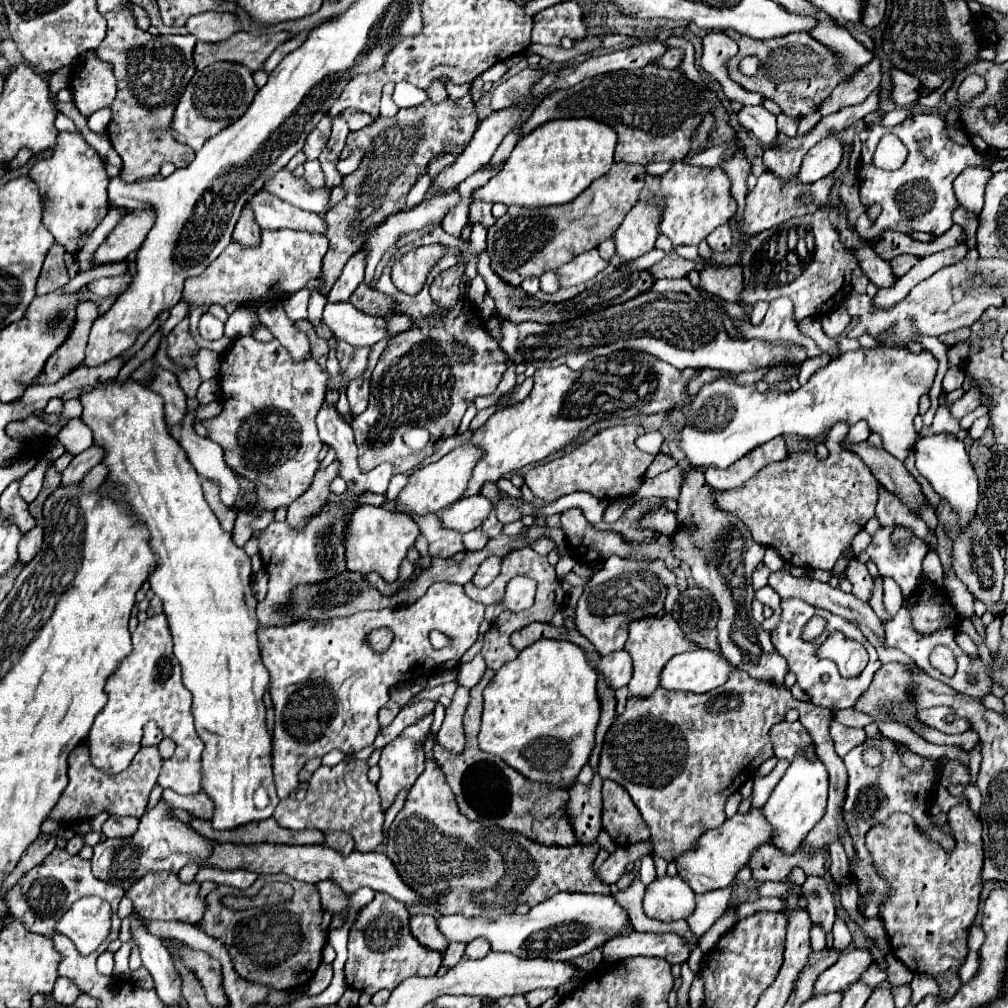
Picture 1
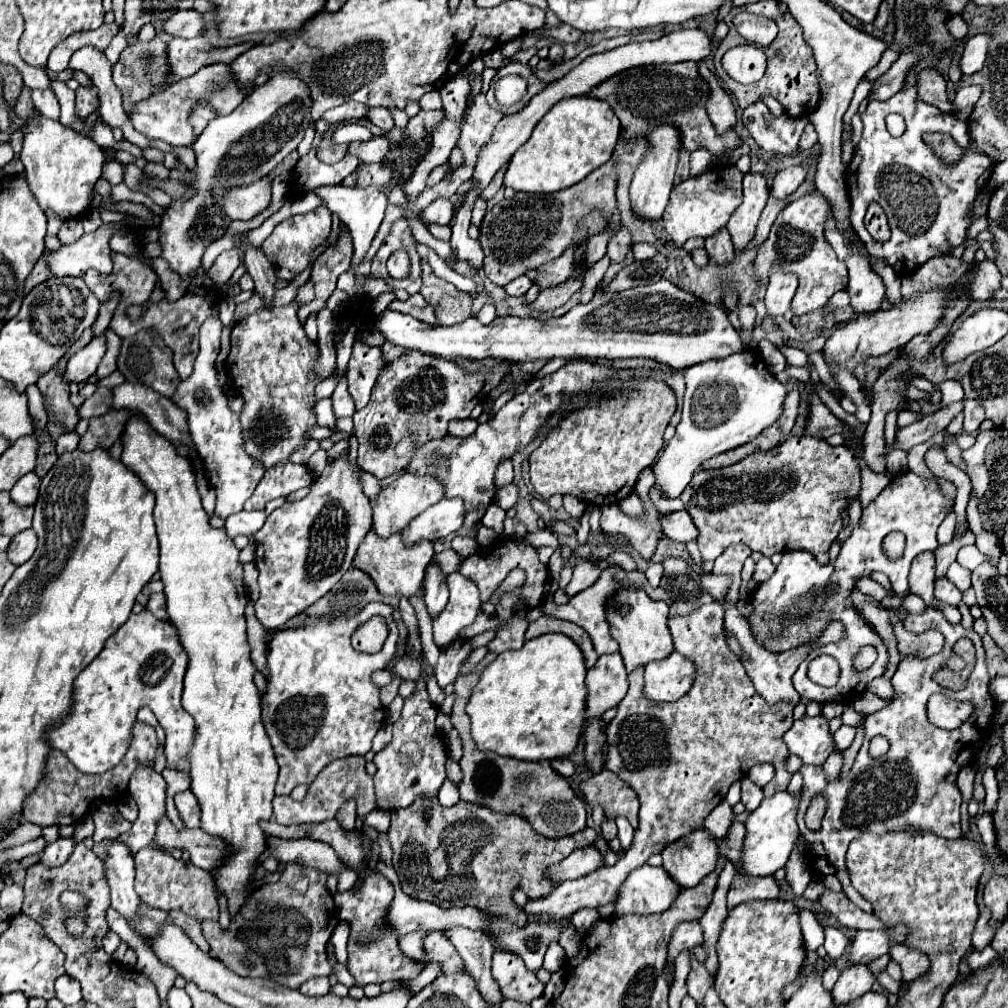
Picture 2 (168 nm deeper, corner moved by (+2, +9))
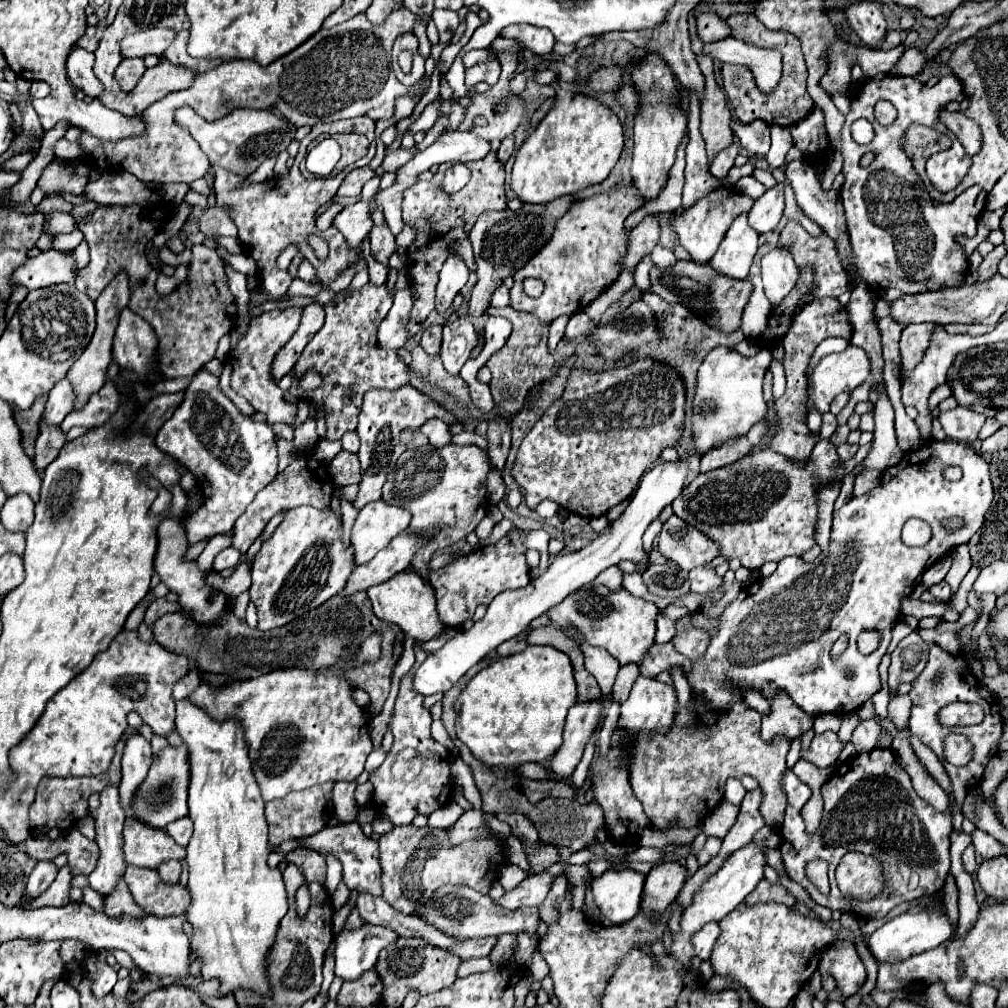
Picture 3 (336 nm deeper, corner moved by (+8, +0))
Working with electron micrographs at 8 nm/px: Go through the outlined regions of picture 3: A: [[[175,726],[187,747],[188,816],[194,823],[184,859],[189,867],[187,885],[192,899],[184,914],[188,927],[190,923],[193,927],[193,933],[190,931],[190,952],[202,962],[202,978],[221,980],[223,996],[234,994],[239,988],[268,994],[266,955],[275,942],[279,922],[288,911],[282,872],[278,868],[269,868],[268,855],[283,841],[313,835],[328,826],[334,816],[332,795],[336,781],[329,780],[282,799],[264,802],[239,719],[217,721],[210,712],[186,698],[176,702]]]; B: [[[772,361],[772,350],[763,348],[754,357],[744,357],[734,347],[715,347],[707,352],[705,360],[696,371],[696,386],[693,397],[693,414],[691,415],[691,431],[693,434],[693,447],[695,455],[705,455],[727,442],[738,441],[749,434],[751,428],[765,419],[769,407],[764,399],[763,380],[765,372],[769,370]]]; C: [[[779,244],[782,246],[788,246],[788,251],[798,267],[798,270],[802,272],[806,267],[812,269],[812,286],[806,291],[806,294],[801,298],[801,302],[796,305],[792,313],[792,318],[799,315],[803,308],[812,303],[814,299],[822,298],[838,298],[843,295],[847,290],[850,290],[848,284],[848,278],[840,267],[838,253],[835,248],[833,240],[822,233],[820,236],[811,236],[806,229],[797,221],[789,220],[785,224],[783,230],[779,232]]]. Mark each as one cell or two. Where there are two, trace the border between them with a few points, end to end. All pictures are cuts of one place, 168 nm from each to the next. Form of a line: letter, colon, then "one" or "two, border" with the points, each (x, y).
A: two, border (265, 802), (263, 814), (267, 823), (267, 839), (271, 848)
B: one
C: one

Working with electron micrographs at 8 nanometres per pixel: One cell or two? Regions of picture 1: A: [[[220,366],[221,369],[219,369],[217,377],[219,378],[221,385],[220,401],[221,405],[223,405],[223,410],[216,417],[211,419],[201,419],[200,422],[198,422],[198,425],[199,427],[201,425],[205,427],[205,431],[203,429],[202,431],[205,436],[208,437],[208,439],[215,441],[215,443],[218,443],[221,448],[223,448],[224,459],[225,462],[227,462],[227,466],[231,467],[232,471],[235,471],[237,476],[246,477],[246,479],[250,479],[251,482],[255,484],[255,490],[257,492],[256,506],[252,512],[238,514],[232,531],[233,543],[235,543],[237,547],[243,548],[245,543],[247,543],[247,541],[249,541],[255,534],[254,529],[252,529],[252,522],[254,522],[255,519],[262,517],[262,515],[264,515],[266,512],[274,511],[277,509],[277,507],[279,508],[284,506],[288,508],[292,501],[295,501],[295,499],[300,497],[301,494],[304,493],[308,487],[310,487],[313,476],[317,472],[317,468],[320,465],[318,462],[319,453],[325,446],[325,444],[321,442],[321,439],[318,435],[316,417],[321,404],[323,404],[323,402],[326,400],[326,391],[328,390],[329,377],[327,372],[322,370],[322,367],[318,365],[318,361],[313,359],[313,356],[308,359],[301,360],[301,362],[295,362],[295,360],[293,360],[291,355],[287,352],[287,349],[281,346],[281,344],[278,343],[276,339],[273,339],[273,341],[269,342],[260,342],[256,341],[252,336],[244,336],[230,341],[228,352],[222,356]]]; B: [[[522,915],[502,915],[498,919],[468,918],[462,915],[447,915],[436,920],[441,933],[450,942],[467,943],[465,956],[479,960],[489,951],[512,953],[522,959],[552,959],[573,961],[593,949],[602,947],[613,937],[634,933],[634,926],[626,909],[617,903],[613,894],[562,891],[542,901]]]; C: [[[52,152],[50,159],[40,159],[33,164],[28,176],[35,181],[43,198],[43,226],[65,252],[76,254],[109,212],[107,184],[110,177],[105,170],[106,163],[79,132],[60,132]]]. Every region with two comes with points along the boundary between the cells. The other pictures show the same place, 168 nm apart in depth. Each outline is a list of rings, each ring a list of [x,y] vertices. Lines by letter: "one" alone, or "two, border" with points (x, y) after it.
A: one
B: two, border (467, 944), (474, 938), (482, 936), (491, 949)
C: one

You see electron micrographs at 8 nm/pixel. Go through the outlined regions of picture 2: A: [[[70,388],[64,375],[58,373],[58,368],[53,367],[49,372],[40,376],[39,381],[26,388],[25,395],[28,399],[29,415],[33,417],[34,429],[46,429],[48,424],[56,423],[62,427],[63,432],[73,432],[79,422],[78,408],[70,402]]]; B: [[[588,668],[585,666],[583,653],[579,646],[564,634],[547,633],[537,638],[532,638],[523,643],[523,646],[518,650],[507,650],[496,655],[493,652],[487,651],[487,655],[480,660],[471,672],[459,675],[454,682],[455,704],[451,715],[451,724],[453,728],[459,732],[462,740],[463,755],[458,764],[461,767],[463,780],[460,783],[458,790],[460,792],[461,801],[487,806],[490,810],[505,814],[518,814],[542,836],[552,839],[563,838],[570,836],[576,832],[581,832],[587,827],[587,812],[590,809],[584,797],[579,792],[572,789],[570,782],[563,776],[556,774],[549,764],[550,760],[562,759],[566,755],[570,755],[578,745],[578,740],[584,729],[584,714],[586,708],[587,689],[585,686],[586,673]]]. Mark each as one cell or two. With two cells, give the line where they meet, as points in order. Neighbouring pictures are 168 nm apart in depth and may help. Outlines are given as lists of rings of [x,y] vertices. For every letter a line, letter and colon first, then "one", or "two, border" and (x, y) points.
A: two, border (36, 384), (42, 396), (42, 404), (49, 423)
B: two, border (496, 655), (482, 670), (464, 707), (470, 736), (485, 751), (516, 759), (548, 761)

